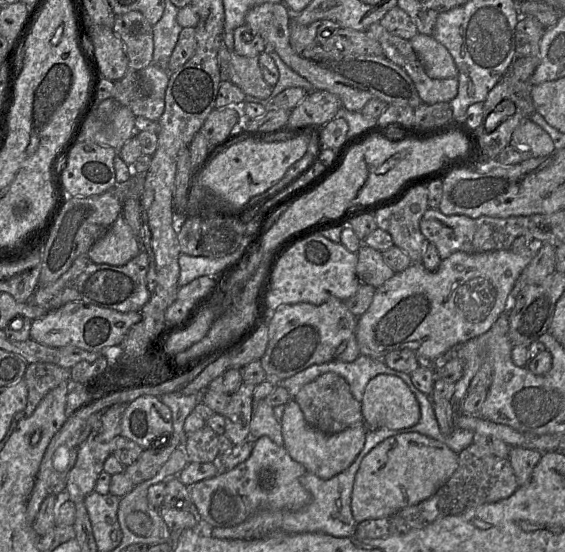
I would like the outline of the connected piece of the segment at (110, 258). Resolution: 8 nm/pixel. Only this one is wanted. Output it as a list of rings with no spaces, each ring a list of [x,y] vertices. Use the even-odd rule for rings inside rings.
[[[122,213],[87,252],[91,261],[96,264],[122,266],[136,257],[143,250]]]

